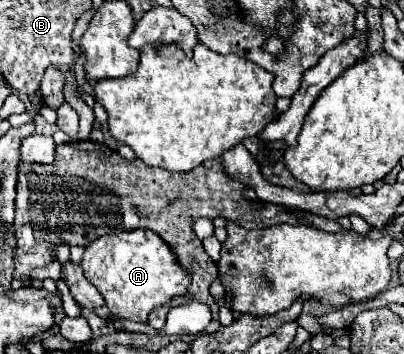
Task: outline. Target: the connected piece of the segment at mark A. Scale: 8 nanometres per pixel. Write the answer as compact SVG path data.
M144 228L96 238L96 242L92 242L84 252L82 270L84 270L84 276L104 296L110 312L132 322L146 322L148 314L154 308L170 304L170 300L176 296L184 296L188 292L188 286L192 284L192 272L188 272L184 266L178 264L178 256L174 254L174 250L156 232L144 230Z

